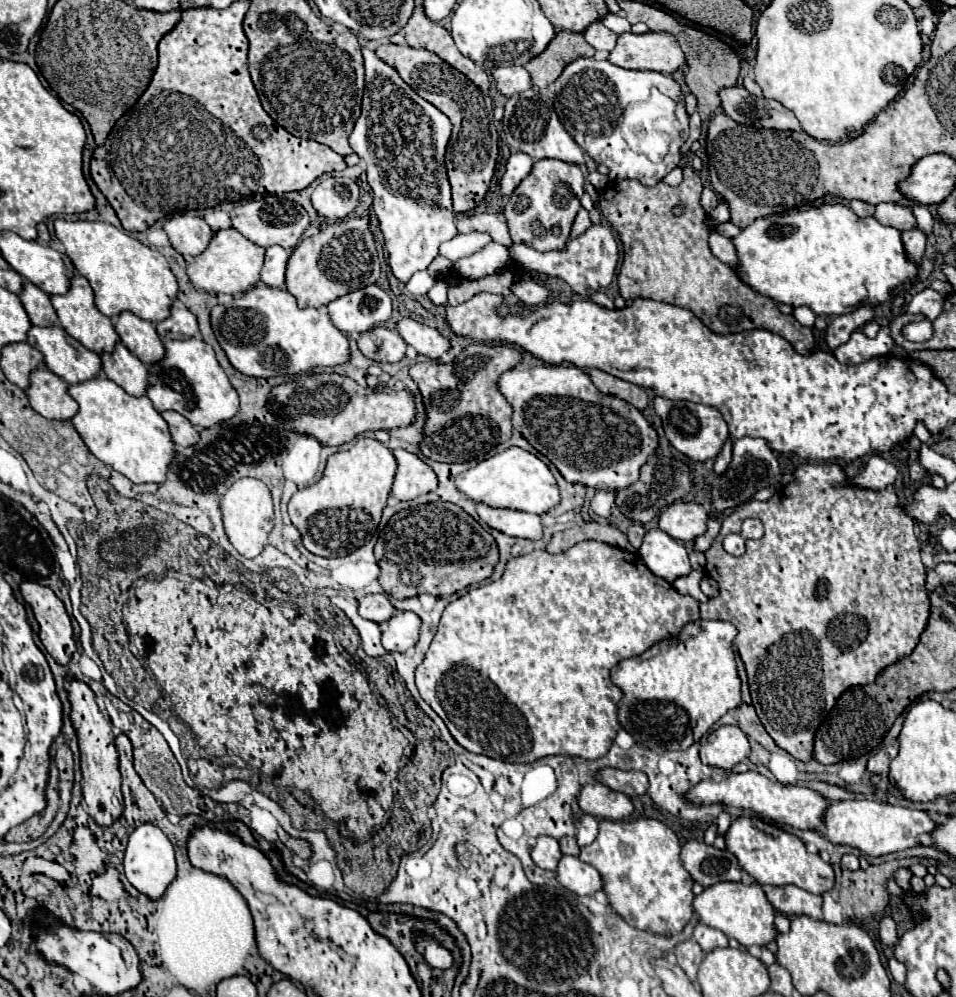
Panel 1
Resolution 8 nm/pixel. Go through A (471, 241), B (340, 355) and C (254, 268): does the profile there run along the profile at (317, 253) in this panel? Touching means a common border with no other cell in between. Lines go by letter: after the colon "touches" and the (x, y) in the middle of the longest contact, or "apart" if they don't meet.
A: apart
B: touches (298, 304)
C: apart

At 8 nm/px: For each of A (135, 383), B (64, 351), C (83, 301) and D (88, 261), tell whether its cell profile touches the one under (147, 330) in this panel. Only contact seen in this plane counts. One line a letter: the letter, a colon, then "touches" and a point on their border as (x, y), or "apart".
A: touches (132, 353)
B: apart
C: touches (115, 331)
D: touches (134, 315)

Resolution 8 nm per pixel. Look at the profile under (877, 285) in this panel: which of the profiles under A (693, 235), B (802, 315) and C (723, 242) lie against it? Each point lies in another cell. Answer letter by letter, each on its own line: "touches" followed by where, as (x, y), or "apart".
A: touches (752, 289)
B: touches (807, 307)
C: touches (734, 253)

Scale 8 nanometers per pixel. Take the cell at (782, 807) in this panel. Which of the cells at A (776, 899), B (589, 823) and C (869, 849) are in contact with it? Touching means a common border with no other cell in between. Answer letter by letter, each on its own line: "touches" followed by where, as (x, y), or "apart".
A: apart
B: apart
C: touches (822, 817)

